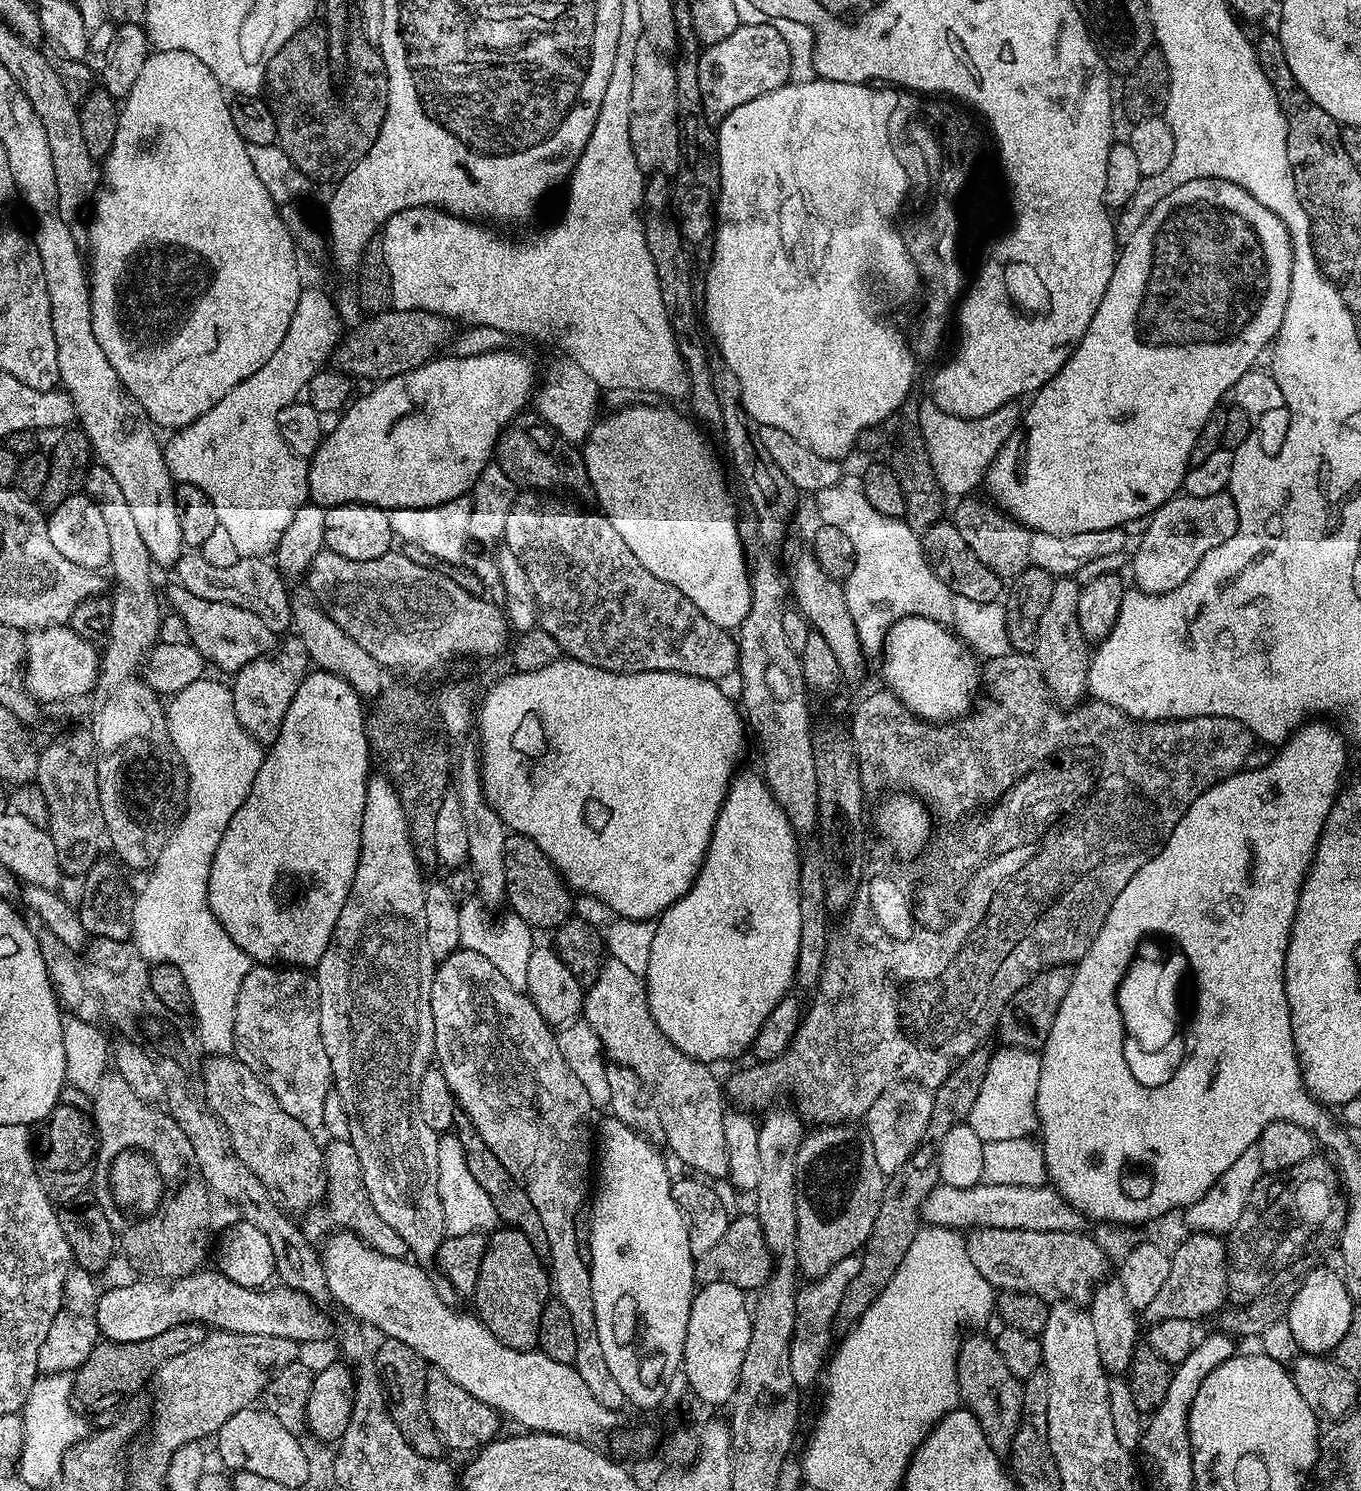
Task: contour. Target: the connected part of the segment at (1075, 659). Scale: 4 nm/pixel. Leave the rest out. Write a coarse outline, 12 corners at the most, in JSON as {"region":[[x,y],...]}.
{"region":[[1075,579],[1056,580],[1038,622],[1036,664],[1048,693],[1075,706],[1088,692],[1090,644]]}

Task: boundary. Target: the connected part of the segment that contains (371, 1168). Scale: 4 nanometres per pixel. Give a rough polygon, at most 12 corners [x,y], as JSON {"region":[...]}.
{"region":[[369,775],[360,853],[314,965],[320,1033],[378,1218],[446,1237],[426,880]]}

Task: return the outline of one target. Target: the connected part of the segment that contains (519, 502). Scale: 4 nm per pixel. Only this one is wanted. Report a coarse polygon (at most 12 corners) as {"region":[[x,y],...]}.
{"region":[[517,495],[503,543],[565,657],[717,682],[737,637],[596,510]]}

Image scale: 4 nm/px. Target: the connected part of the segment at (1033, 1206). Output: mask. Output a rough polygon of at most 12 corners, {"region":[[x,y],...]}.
{"region":[[943,1182],[925,1225],[1084,1232],[1086,1218],[1051,1186]]}

